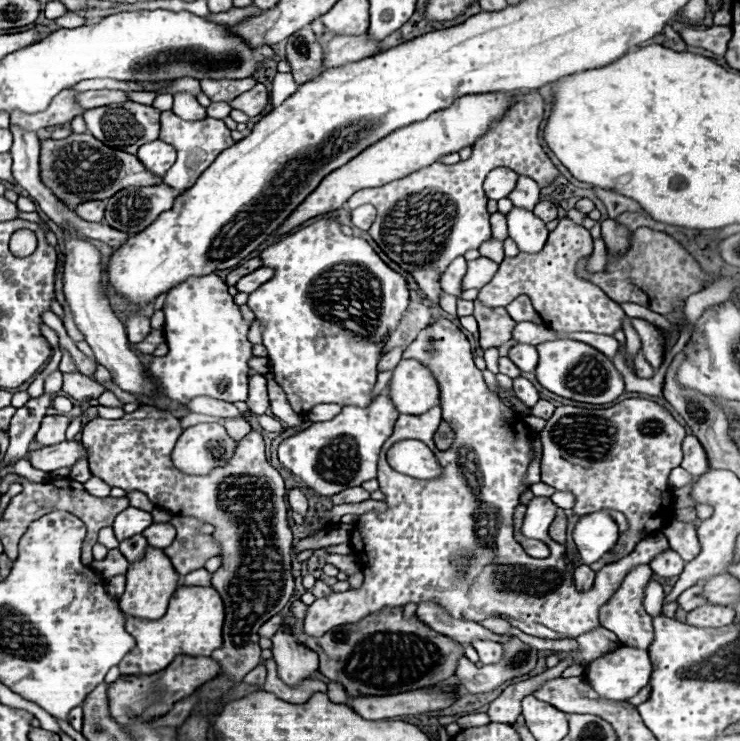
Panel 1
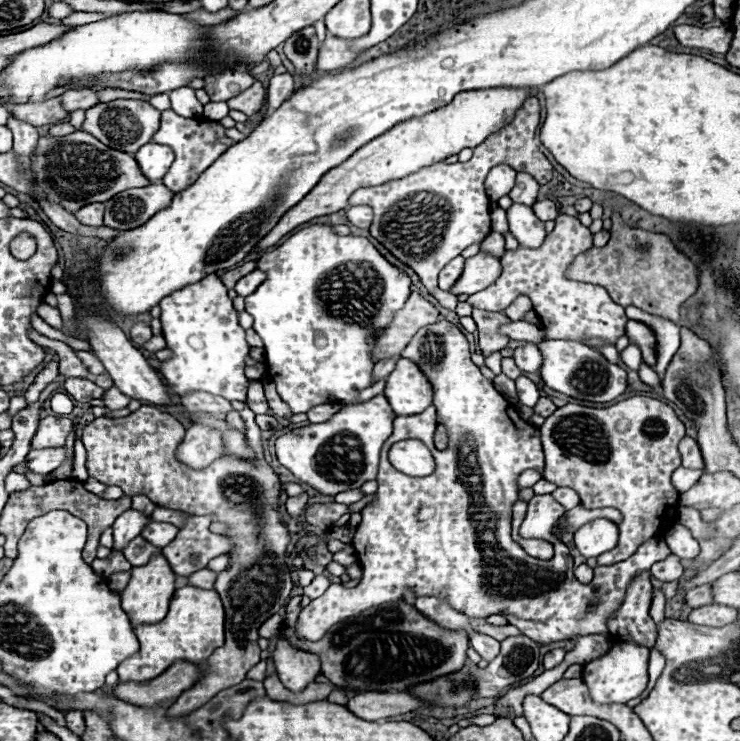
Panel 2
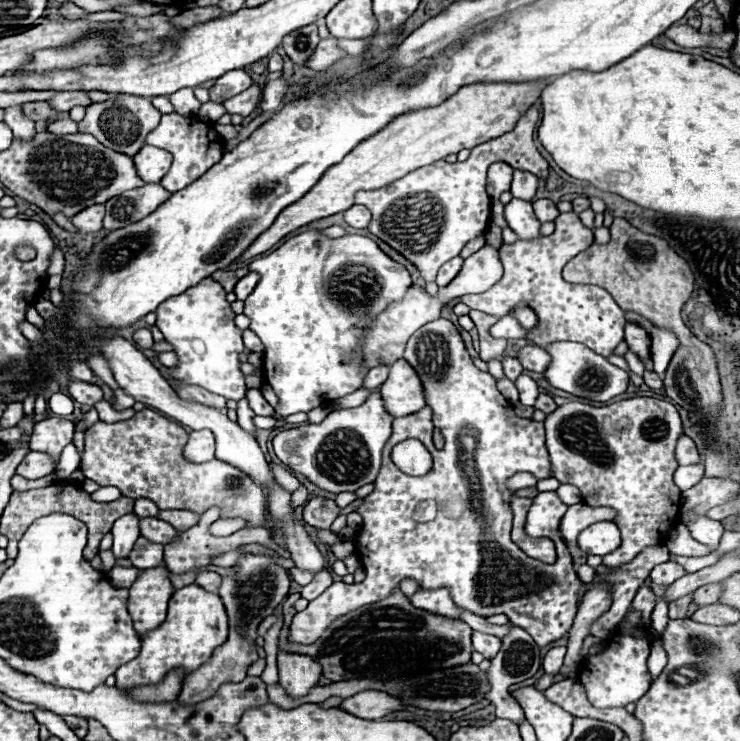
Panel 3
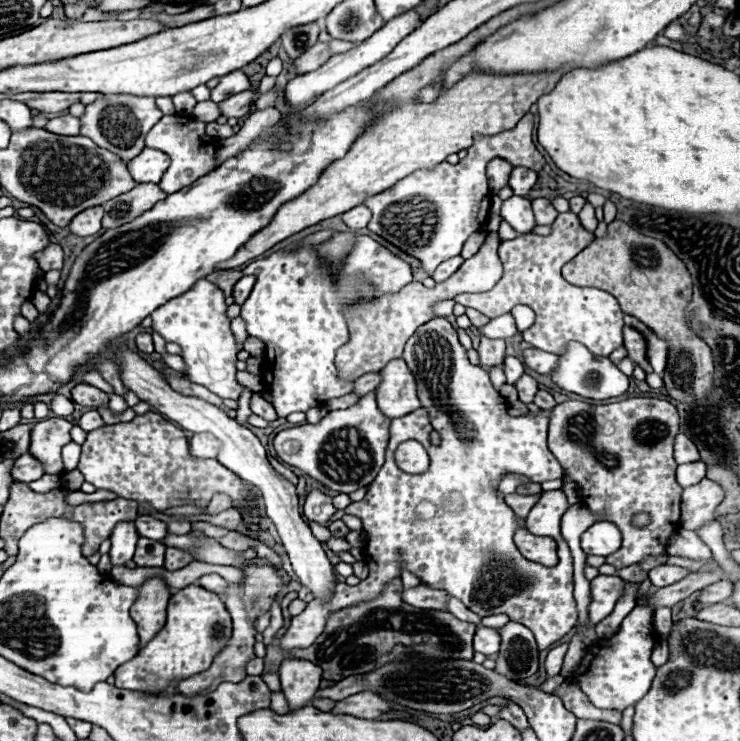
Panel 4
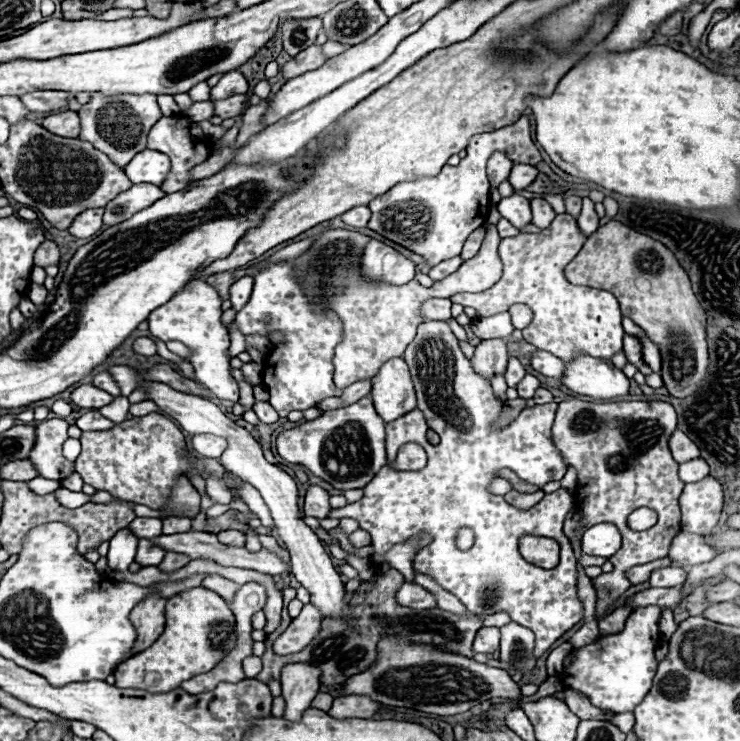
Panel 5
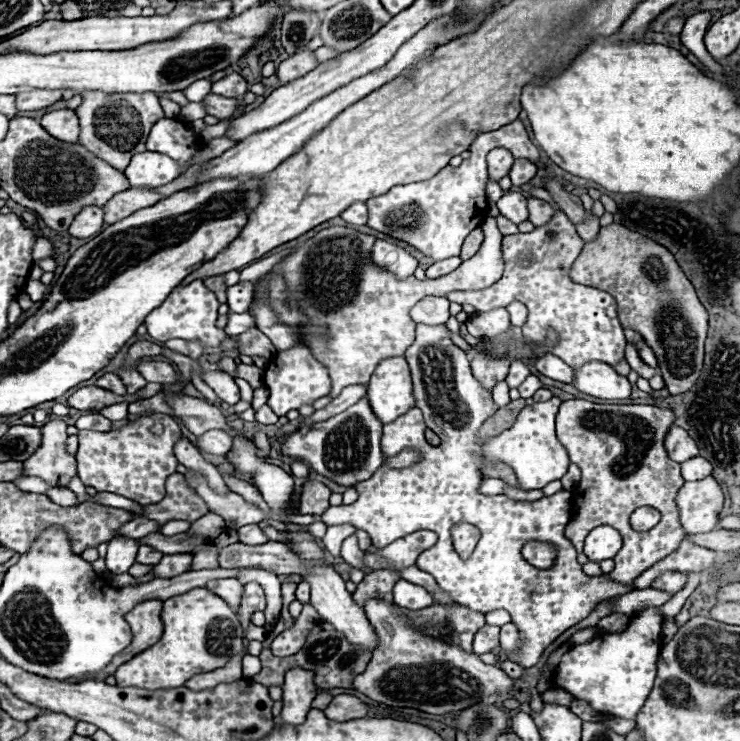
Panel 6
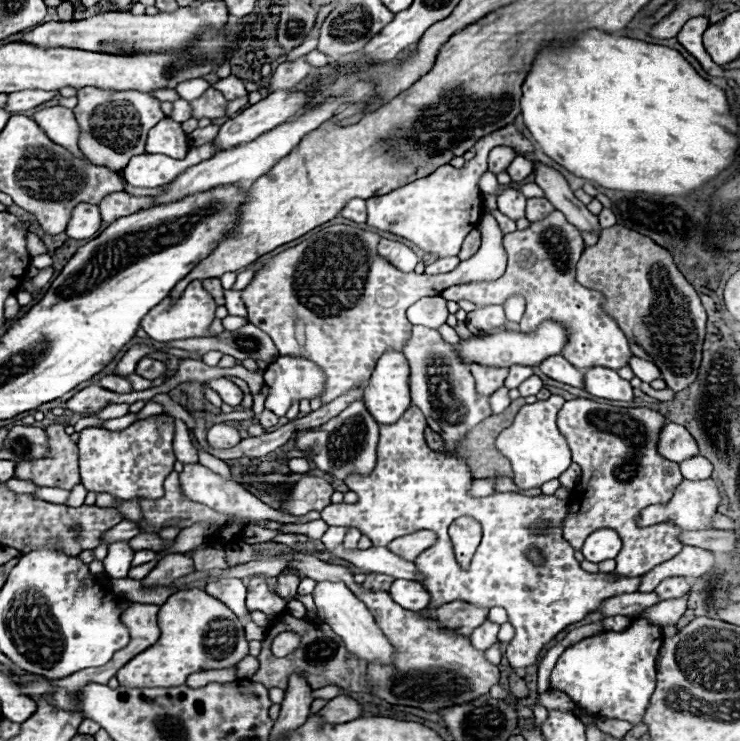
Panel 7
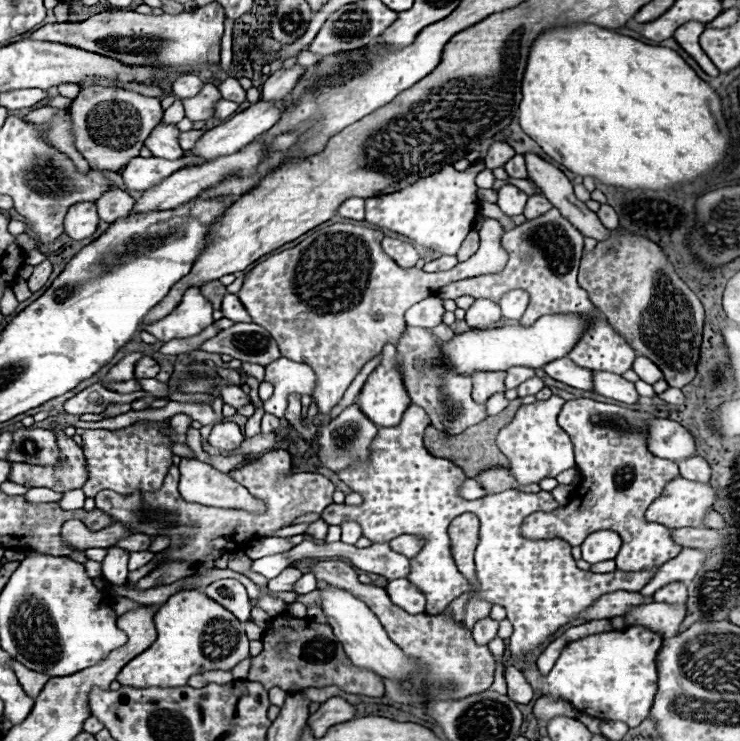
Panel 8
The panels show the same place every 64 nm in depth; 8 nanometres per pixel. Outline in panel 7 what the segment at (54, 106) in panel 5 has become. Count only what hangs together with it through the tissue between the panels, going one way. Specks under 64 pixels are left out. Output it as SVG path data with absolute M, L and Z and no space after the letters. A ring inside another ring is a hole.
M22 90L22 92L13 92L8 94L8 112L16 114L16 112L24 112L24 110L32 110L40 104L50 102L58 92L48 92L48 90Z

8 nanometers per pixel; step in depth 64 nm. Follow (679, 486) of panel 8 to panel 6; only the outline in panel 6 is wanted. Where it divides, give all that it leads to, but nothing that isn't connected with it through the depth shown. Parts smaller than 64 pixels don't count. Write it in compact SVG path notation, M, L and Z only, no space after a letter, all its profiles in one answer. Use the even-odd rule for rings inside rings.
M712 476L700 482L686 482L676 496L682 526L684 518L716 518L722 510L722 502L722 488ZM642 506L640 510L634 510L630 516L630 524L634 530L648 530L652 526L656 526L660 520L660 512L648 506Z

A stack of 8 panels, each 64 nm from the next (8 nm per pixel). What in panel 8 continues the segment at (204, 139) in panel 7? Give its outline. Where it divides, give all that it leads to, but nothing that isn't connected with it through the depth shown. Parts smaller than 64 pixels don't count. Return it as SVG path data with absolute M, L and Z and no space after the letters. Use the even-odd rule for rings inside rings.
M190 130L190 132L182 132L180 134L180 146L184 150L192 150L196 146L196 142L206 134L206 130Z

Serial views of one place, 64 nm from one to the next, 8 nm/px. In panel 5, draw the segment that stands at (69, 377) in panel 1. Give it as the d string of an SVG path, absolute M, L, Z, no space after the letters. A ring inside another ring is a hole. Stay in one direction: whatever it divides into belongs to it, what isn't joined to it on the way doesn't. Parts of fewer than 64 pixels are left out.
M90 384L76 388L76 390L72 392L72 396L70 396L70 400L72 400L76 406L80 406L80 408L90 408L90 410L98 410L98 408L110 404L112 398L114 398L114 396L110 396L108 392L96 388L96 386L90 386Z

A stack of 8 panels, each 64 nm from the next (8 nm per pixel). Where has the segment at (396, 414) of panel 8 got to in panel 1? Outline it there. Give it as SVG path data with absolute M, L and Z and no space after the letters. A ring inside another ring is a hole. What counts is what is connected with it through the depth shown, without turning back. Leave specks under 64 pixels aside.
M400 360L390 380L390 398L400 414L420 416L440 404L440 386L418 360Z

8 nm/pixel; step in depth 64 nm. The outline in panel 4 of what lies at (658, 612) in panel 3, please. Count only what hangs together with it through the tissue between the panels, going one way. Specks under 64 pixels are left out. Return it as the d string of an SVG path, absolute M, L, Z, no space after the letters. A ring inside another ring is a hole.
M660 606L654 610L654 630L664 638L672 628L672 618L670 618L670 610Z

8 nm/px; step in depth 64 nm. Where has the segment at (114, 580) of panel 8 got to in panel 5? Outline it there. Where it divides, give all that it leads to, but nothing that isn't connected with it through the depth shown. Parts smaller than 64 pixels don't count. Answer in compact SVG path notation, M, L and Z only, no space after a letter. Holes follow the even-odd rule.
M118 530L110 540L108 550L108 566L112 570L128 570L128 566L134 562L136 556L138 538L132 534L132 530Z

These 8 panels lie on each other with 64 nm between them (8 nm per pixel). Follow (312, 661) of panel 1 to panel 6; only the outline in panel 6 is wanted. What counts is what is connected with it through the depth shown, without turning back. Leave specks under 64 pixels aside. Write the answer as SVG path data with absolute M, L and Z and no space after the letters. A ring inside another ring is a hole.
M290 668L284 676L284 708L280 720L286 724L302 724L310 710L312 700L318 694L314 686L314 672L304 668Z

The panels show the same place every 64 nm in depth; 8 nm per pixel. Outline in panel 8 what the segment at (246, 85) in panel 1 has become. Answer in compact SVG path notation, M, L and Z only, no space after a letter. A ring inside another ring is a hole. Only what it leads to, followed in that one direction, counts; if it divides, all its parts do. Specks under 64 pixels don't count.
M226 78L218 90L222 92L222 98L224 100L232 100L232 102L238 102L242 104L246 100L246 90L240 86L240 82L236 78Z

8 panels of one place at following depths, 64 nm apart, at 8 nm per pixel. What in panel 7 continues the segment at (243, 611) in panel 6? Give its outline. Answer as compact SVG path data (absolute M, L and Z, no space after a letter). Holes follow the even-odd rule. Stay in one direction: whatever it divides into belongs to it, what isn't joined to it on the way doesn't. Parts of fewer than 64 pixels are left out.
M254 576L248 584L248 598L246 598L248 612L260 610L264 614L280 614L284 610L284 602L280 596L274 596L268 592L268 586L262 578Z

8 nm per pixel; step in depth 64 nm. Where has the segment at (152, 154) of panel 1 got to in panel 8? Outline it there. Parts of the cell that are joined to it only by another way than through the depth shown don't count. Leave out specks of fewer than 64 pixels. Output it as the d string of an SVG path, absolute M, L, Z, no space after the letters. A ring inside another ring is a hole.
M136 156L126 164L122 178L130 190L148 190L150 186L160 184L164 178L182 170L190 162L198 164L200 158L188 156L188 158L180 158L180 160L166 160L166 158L156 158L156 156L150 156L150 158Z

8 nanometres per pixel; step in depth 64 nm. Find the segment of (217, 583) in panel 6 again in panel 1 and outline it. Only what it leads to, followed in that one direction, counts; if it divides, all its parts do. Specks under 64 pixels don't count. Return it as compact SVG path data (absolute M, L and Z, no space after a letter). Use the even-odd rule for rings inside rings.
M194 570L192 574L184 576L184 586L210 586L210 572L206 570Z

